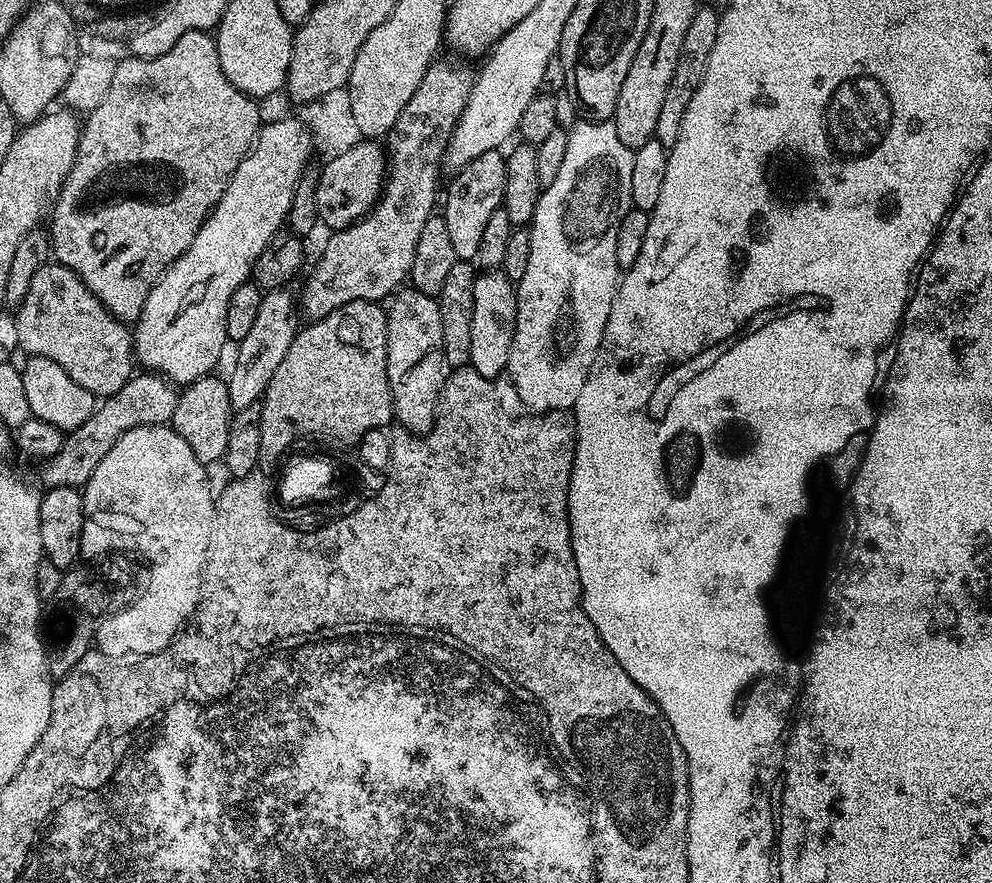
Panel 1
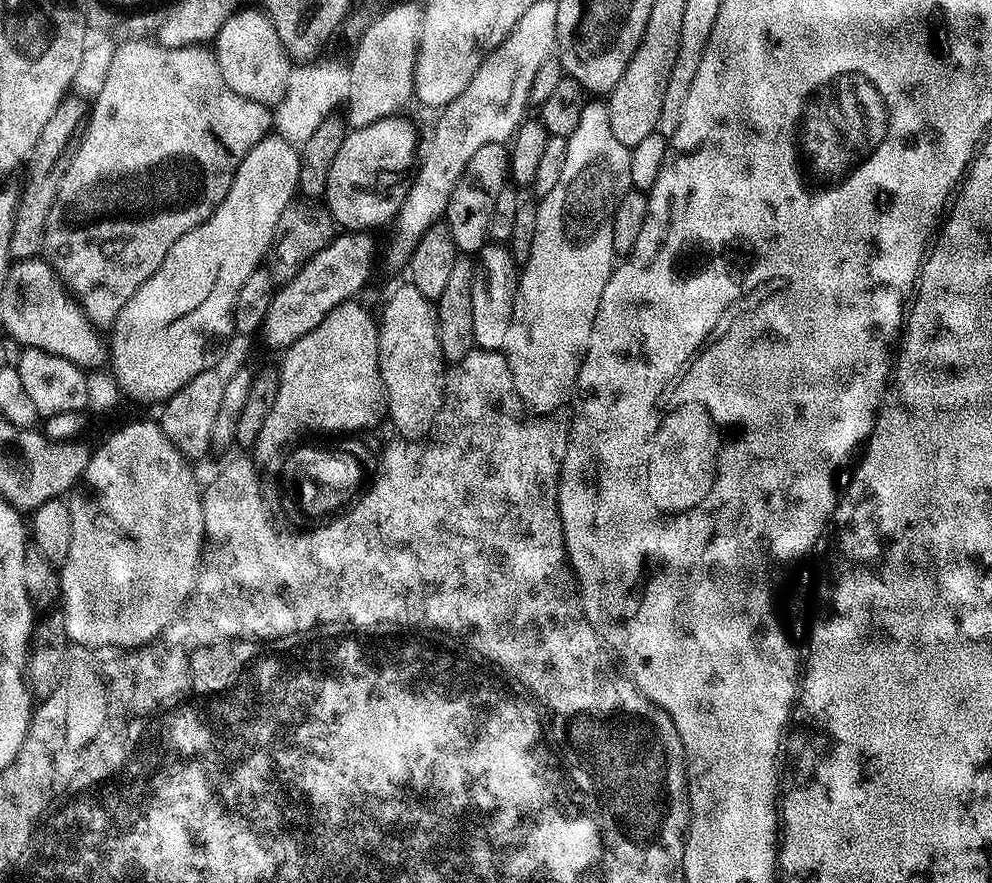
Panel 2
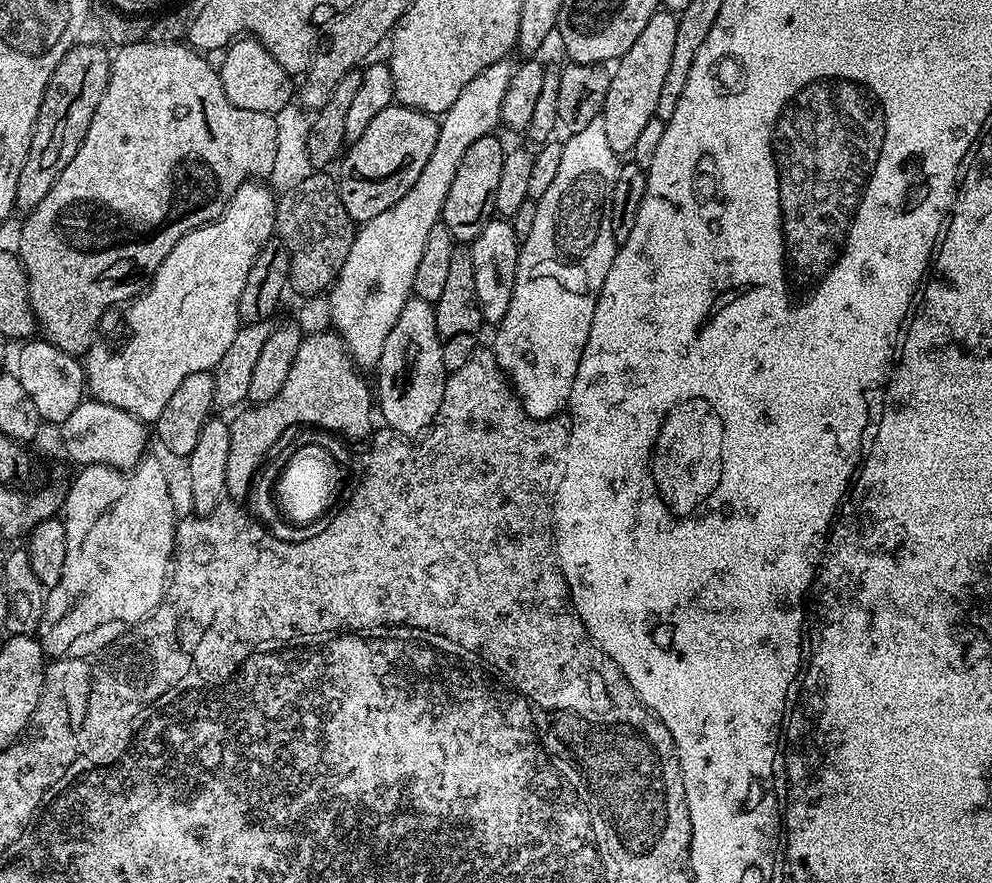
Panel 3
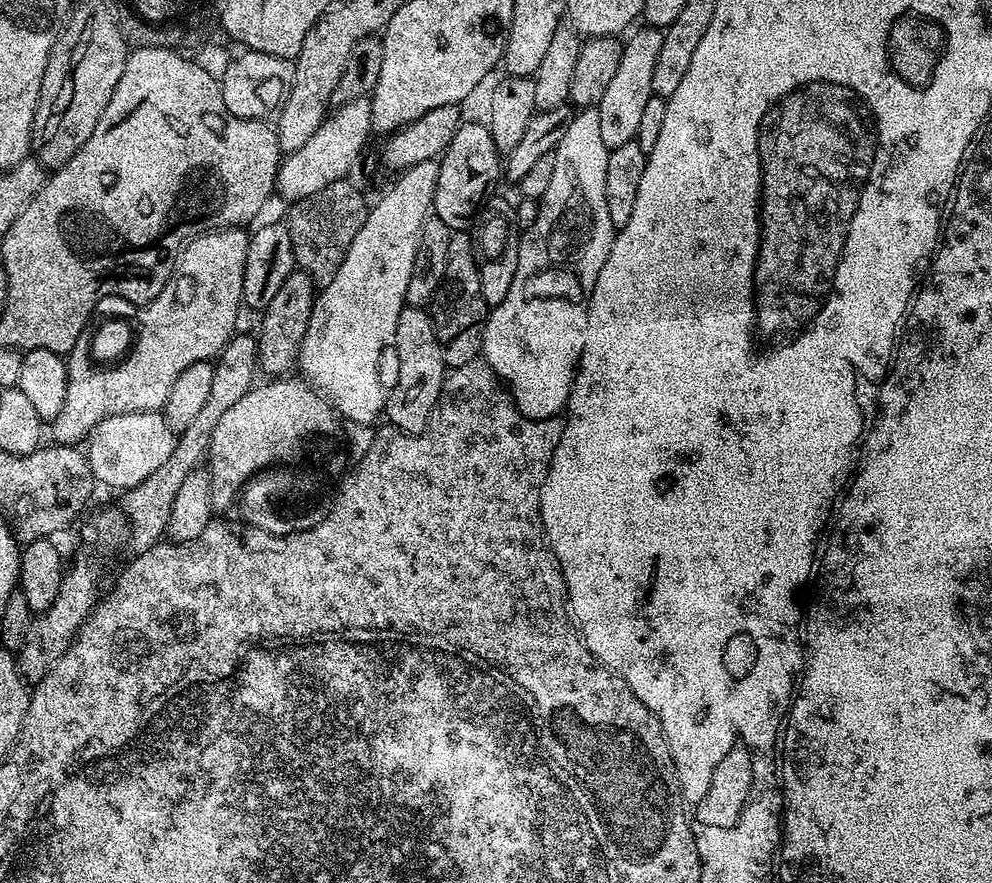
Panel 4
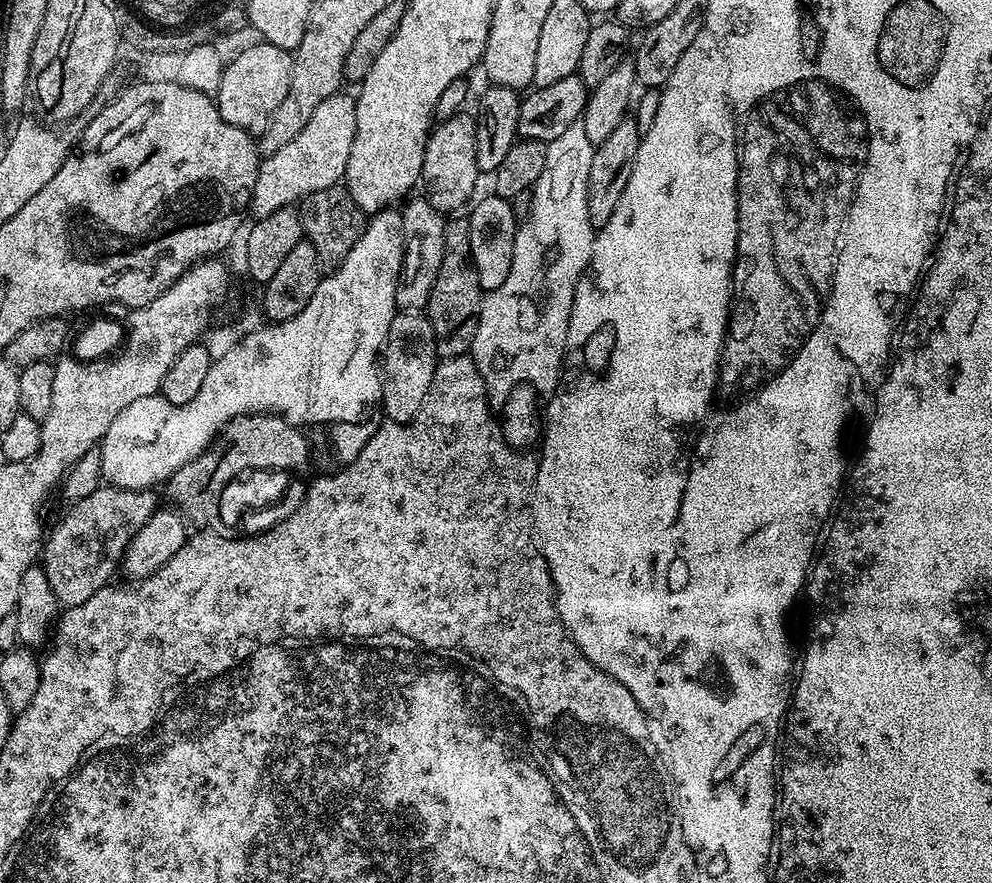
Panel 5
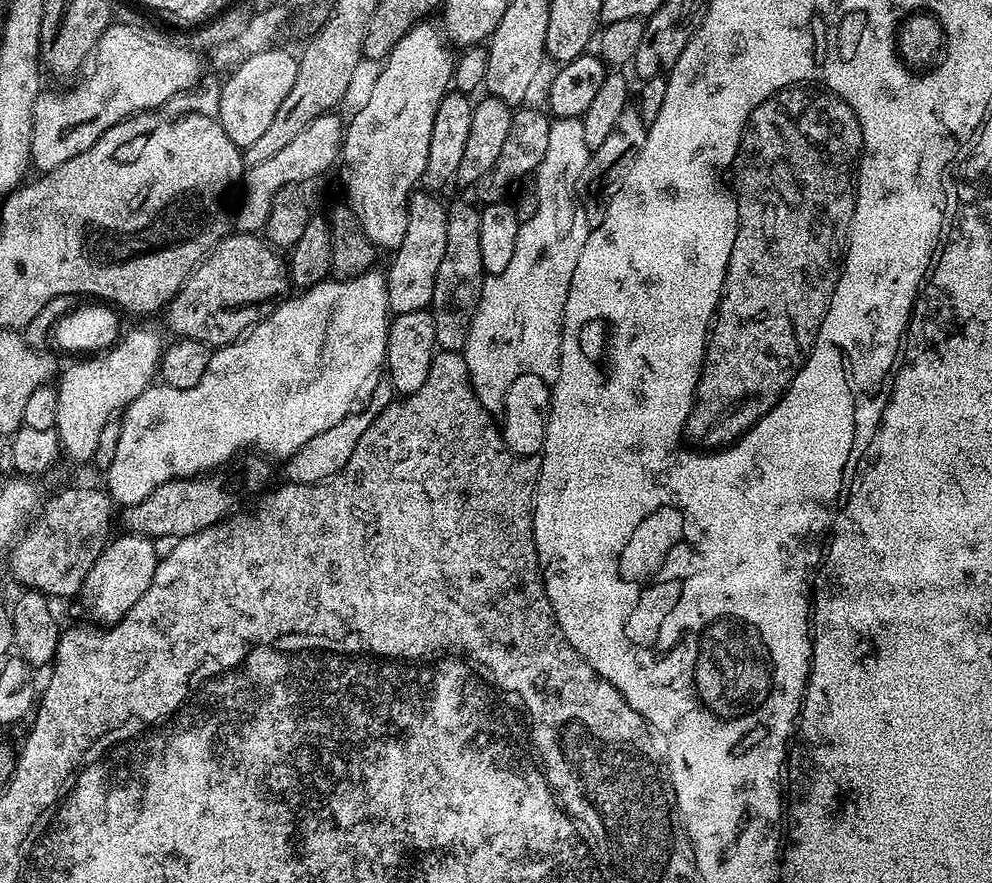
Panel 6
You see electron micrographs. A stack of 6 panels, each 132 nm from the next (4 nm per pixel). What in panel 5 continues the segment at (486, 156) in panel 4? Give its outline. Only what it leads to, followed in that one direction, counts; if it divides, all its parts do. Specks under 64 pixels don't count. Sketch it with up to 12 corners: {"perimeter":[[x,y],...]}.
{"perimeter":[[475,115],[429,131],[420,171],[441,214],[473,199]]}

